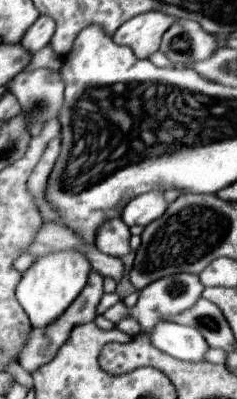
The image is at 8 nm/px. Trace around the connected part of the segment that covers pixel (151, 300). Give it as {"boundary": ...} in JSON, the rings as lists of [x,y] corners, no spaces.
{"boundary":[[[174,274],[174,276],[166,276],[166,278],[160,278],[156,282],[152,282],[150,286],[146,286],[146,290],[140,292],[140,298],[136,302],[136,306],[128,308],[124,306],[124,302],[120,301],[104,312],[104,316],[118,324],[122,318],[134,318],[144,332],[150,332],[158,322],[166,322],[168,318],[172,316],[178,316],[186,310],[190,310],[190,306],[194,306],[194,302],[202,296],[202,290],[204,286],[198,282],[198,276],[196,274]]]}

